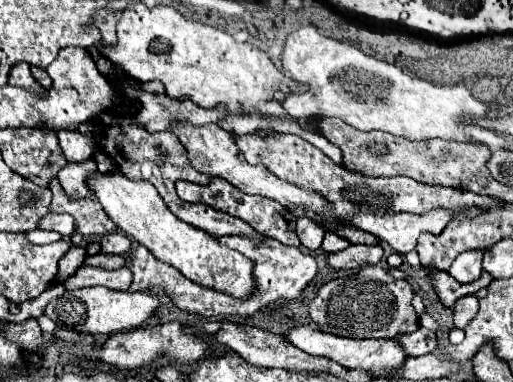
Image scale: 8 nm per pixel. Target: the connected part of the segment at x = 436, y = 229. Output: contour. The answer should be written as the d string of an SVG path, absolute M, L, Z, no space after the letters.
M432 210L432 212L422 214L422 216L418 216L418 214L408 214L408 212L396 212L396 214L374 214L374 212L366 212L366 214L356 214L356 216L346 216L346 218L340 220L340 222L352 224L352 226L356 226L356 228L360 228L360 230L366 230L366 232L378 236L380 240L388 242L398 254L408 254L410 250L416 248L416 240L418 240L418 236L420 236L422 232L440 234L440 232L446 228L446 224L450 222L450 216L452 216L452 214L450 214L448 210Z

